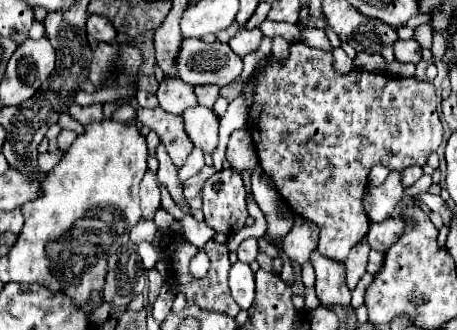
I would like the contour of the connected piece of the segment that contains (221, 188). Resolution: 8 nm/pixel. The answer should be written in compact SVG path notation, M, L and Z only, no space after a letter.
M227 169L211 175L203 187L205 223L215 233L237 233L249 217L245 207L245 195L247 191L239 171Z

